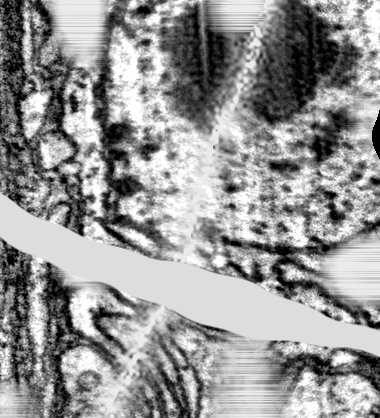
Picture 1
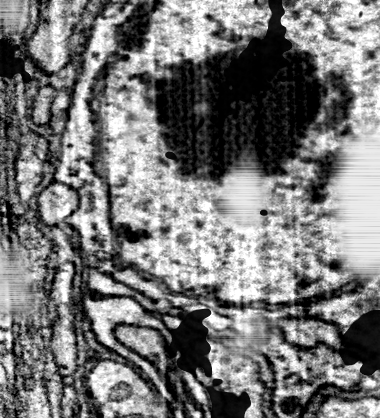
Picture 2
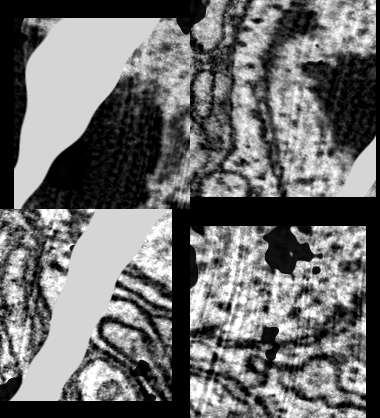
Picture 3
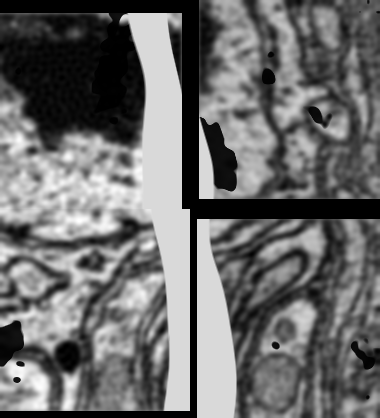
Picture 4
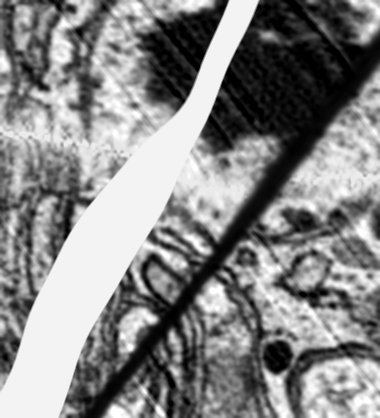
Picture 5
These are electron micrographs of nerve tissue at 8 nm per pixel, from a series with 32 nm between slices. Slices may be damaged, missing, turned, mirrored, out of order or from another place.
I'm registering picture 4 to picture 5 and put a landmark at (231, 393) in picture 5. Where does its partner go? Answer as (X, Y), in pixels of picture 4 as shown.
(110, 393)

